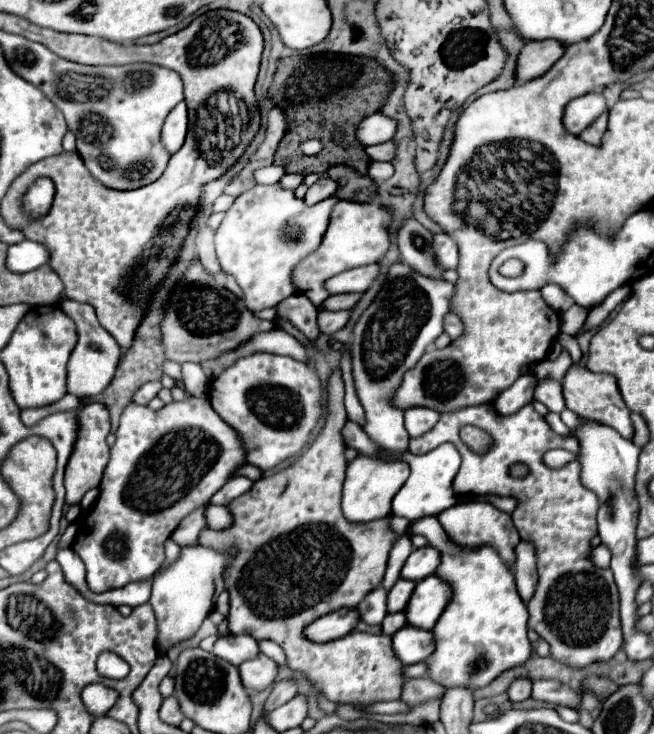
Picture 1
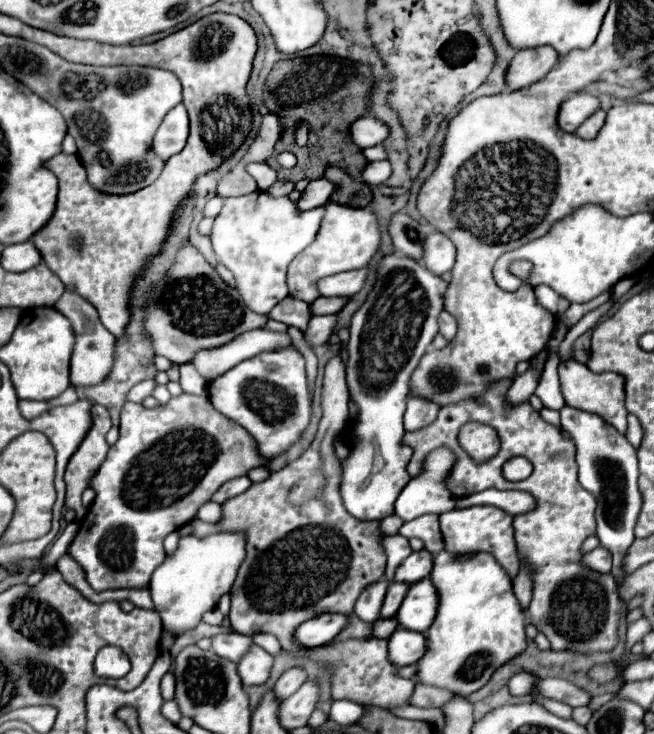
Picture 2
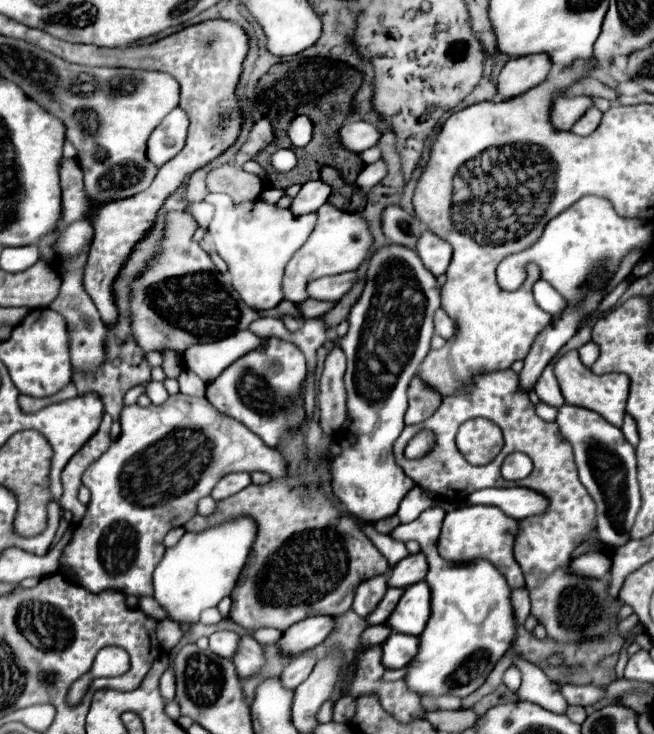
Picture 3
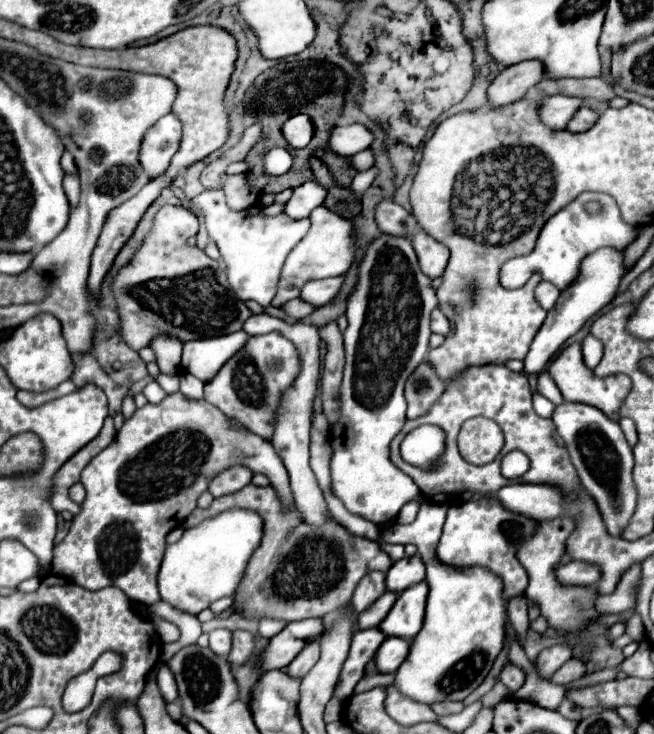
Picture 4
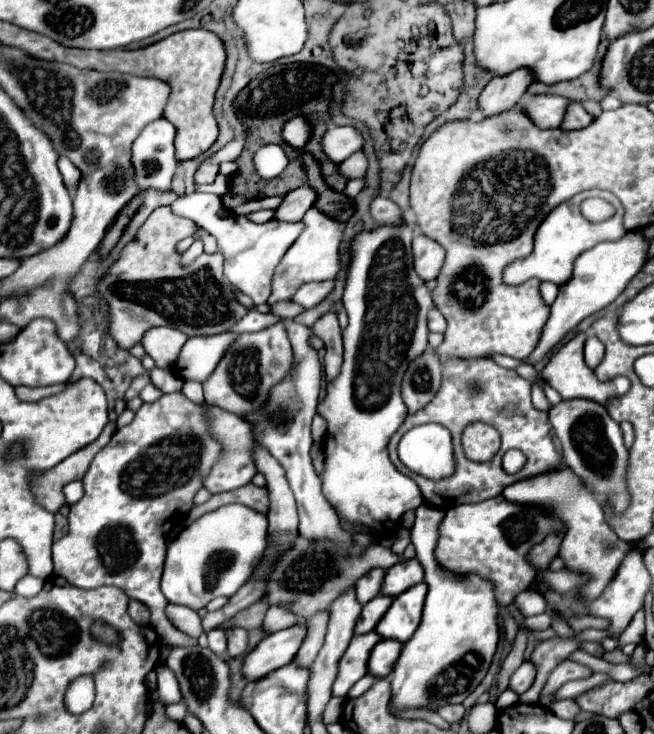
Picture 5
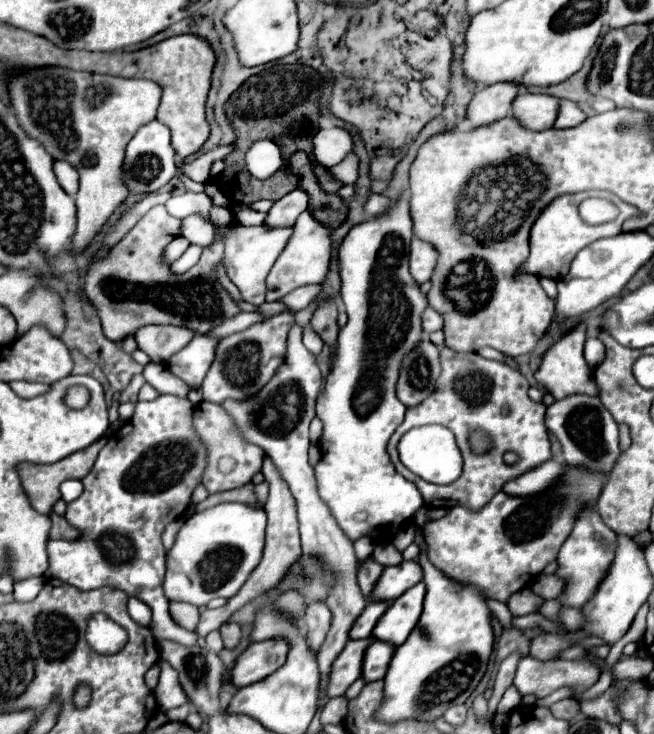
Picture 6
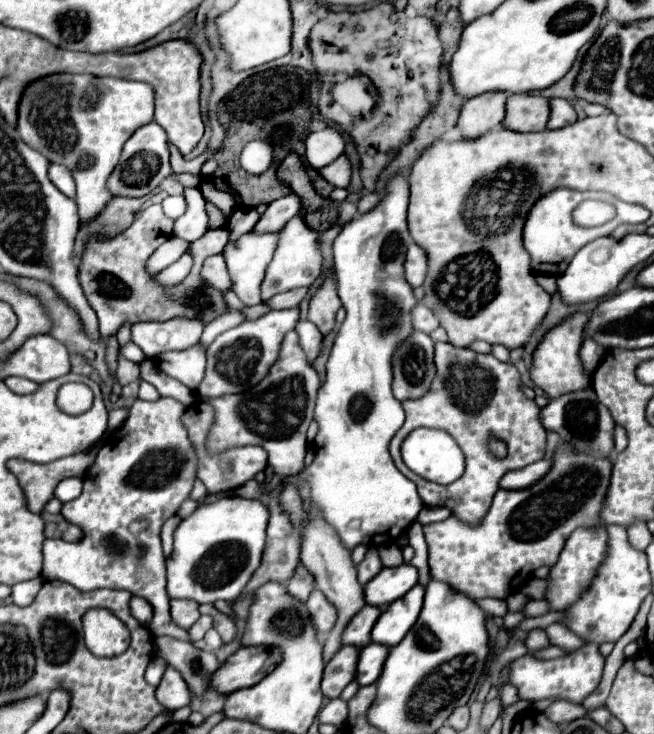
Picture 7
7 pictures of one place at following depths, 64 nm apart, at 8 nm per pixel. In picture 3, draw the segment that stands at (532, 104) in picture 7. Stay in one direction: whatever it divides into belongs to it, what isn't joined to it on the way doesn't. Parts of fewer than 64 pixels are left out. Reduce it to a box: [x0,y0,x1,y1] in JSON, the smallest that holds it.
[552,96,592,130]

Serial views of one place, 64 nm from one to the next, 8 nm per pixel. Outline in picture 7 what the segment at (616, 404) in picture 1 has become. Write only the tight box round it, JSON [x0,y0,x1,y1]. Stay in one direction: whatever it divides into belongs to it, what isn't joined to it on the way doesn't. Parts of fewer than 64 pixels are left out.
[530,314,590,398]

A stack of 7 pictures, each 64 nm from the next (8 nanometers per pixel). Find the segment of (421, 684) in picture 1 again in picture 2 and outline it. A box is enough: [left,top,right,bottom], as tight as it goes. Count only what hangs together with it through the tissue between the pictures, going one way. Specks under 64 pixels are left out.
[412,684,452,708]

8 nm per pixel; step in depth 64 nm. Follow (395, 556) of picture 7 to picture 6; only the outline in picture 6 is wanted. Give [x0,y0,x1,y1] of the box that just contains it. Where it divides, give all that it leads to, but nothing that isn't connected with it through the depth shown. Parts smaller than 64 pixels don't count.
[370,544,402,566]

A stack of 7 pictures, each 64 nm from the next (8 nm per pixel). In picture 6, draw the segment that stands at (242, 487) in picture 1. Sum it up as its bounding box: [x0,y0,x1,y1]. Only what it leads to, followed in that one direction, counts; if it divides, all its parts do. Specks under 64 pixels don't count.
[194,402,264,494]

